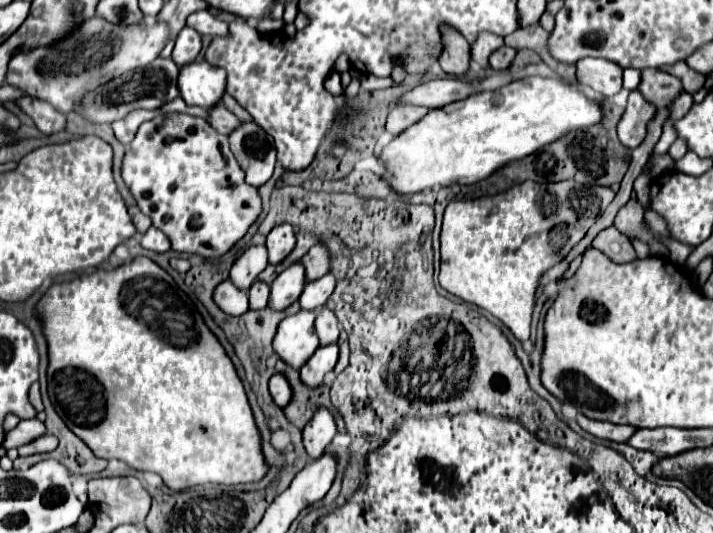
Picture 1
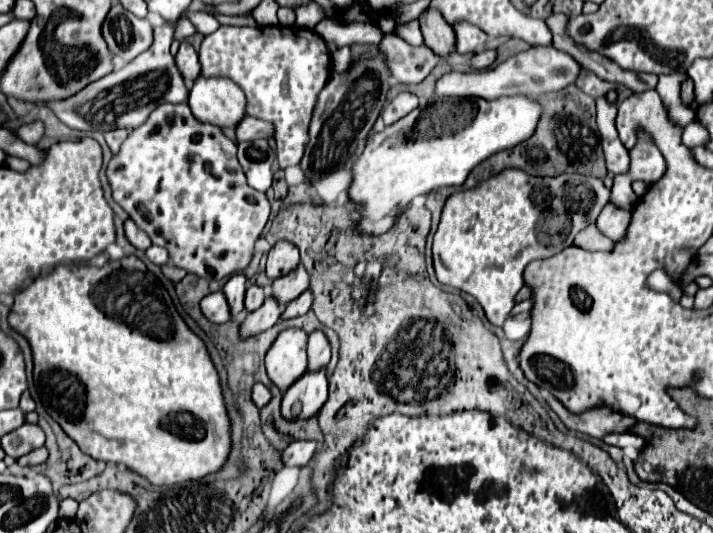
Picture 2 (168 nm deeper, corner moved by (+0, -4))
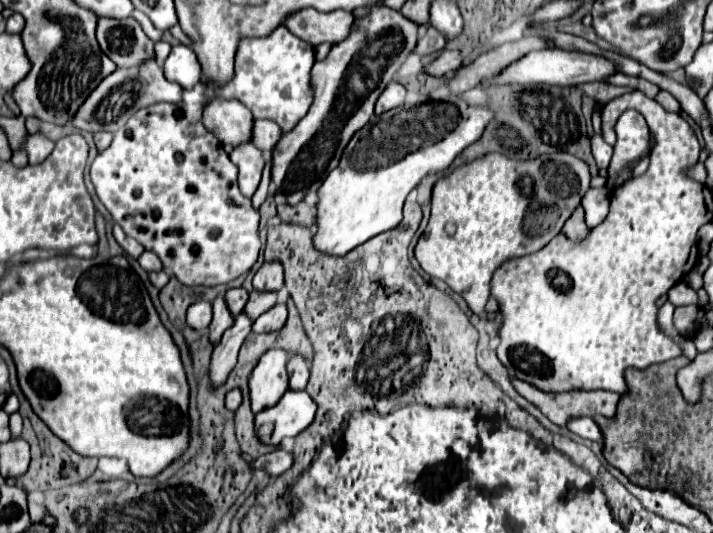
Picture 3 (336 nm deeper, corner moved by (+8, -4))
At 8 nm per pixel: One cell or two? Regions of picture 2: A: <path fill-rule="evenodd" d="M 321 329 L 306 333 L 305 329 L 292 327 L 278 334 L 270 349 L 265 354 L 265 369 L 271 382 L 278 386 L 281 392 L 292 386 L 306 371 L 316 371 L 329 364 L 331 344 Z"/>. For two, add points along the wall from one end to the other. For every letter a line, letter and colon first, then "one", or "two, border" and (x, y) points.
A: two, border (309, 333), (306, 349), (308, 370)

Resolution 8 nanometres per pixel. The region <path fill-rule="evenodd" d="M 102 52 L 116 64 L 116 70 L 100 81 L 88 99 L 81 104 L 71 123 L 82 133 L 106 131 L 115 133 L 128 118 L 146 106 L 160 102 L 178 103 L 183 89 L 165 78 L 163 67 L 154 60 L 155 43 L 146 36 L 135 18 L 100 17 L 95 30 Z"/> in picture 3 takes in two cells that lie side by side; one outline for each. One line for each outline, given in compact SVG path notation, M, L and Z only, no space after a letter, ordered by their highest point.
M100 17L95 30L102 52L119 68L132 68L153 60L155 43L135 18Z
M148 60L145 64L132 68L119 68L100 81L88 99L81 104L71 123L82 133L106 131L115 133L126 124L128 118L146 106L160 102L178 103L182 100L183 89L179 84L165 78L163 67L156 61Z

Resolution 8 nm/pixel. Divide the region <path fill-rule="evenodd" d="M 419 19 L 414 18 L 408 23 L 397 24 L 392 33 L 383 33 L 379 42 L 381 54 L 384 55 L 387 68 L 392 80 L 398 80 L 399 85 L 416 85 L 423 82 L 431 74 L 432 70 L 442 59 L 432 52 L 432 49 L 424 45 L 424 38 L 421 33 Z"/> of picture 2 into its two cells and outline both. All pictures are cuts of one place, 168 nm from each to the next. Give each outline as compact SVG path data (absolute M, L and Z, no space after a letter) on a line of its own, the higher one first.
M414 18L408 23L397 24L395 33L402 38L405 42L410 43L413 46L423 46L424 38L421 33L419 19Z
M395 31L392 33L383 33L383 38L379 42L381 54L384 55L387 68L390 72L392 80L398 80L399 85L416 85L423 82L425 78L431 74L432 70L439 64L442 59L432 52L427 46L413 46L405 42L398 36Z

